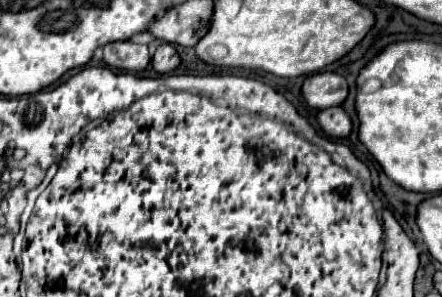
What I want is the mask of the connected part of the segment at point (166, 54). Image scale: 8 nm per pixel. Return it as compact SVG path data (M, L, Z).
M162 44L162 46L158 46L150 64L158 74L166 74L166 72L172 72L180 64L180 58L178 58L178 52L174 50L174 46Z

